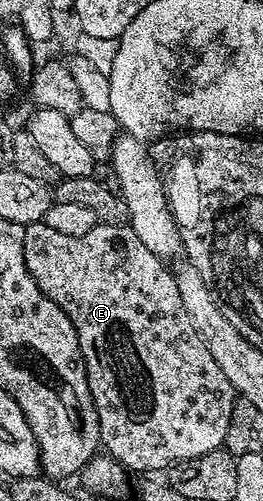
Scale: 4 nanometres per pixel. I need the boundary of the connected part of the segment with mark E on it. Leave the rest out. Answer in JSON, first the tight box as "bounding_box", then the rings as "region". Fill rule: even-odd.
{"bounding_box":[23,222,235,473],"region":[[[44,222],[24,225],[23,234],[23,258],[27,262],[27,270],[31,278],[71,318],[75,326],[75,334],[79,338],[79,350],[85,363],[85,373],[87,374],[87,386],[91,390],[91,398],[95,402],[95,410],[99,414],[99,434],[101,435],[101,448],[108,455],[120,462],[130,473],[136,472],[157,472],[168,470],[174,464],[199,458],[203,454],[211,454],[219,447],[219,442],[224,442],[227,438],[227,426],[231,426],[231,410],[235,393],[231,382],[223,375],[223,370],[219,370],[215,358],[211,358],[211,350],[203,342],[203,338],[195,330],[187,310],[183,306],[183,298],[179,298],[179,286],[177,277],[172,271],[168,272],[166,261],[160,260],[139,238],[135,238],[133,229],[121,225],[107,225],[98,223],[95,230],[90,230],[88,234],[83,234],[83,238],[71,238],[68,234],[59,234],[56,230],[51,230]]]}

